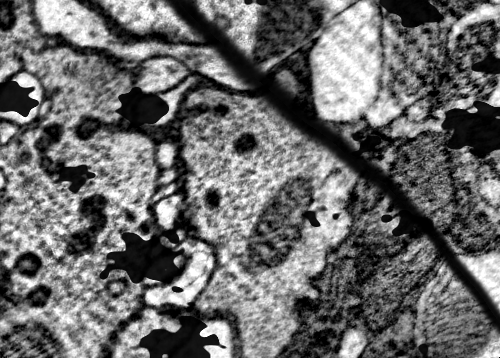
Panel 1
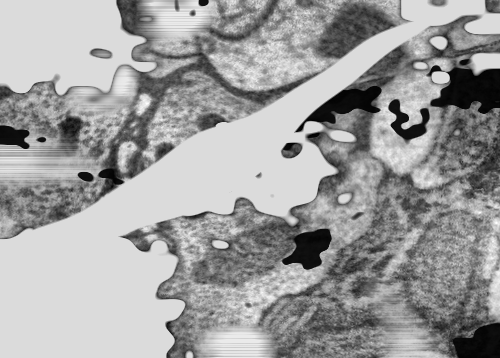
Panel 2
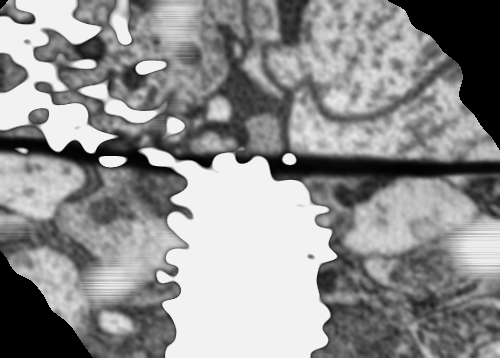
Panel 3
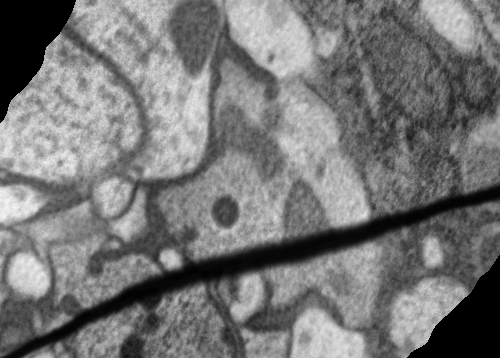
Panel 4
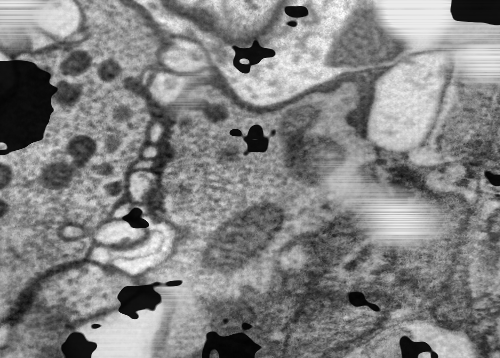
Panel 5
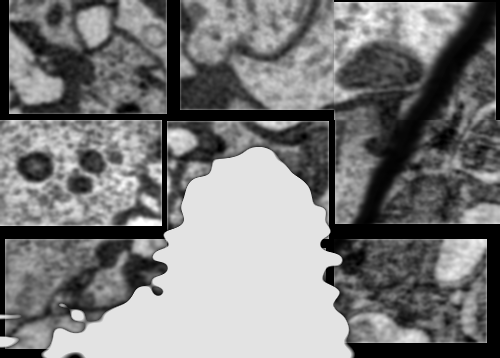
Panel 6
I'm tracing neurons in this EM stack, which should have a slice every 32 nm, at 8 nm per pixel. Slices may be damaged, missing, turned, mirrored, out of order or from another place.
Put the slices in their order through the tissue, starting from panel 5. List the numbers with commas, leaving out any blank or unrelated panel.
5, 1, 2, 4, 3, 6

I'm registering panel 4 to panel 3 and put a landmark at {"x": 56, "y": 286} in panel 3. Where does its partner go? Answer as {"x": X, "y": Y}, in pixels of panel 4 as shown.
{"x": 421, "y": 313}

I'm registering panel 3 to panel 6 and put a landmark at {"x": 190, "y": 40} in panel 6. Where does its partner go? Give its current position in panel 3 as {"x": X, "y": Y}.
{"x": 279, "y": 48}

